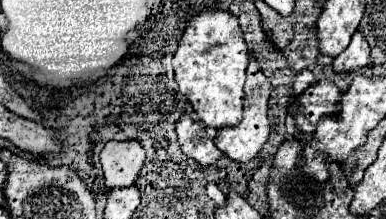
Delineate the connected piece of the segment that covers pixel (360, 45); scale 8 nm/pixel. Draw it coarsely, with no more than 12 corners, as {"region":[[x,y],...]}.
{"region":[[356,30],[350,46],[334,58],[336,72],[368,66],[370,46]]}

